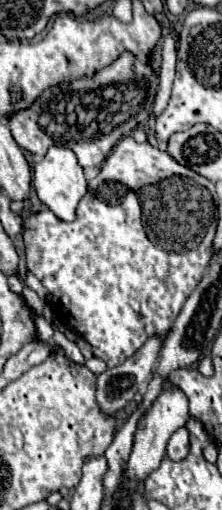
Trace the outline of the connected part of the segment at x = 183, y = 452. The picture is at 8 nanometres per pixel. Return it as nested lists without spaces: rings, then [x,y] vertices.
[[[180,427],[168,441],[168,447],[166,447],[168,459],[172,461],[184,459],[188,455],[188,447],[190,447],[190,433],[186,427]]]

